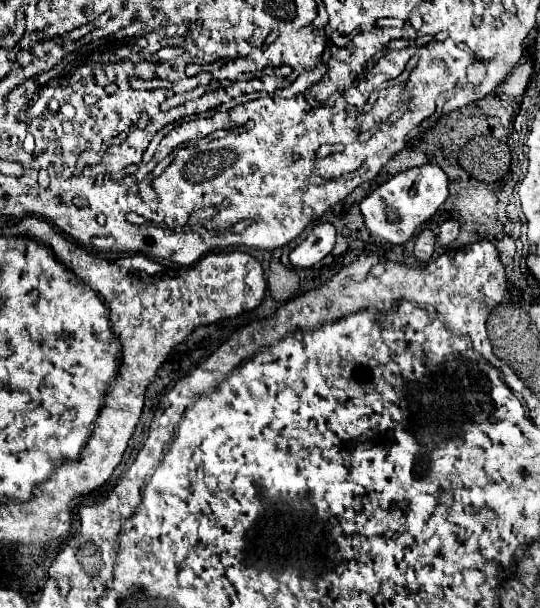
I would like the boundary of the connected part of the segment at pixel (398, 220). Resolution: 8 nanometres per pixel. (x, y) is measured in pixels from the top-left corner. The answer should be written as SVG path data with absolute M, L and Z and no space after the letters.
M423 164L419 168L409 168L379 188L375 188L367 198L361 200L361 212L365 216L365 226L379 238L391 244L405 244L415 230L427 222L439 206L449 196L449 180L447 174L437 164Z

